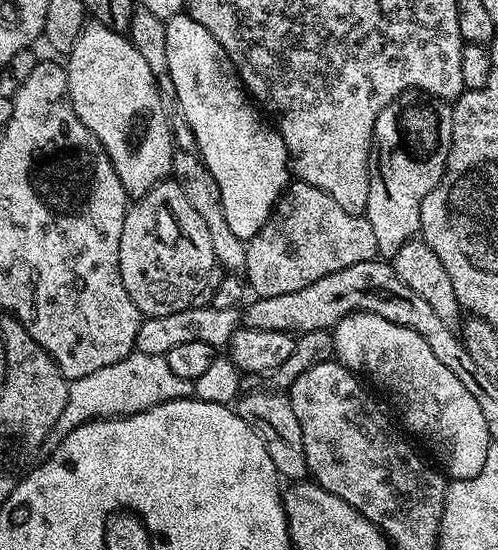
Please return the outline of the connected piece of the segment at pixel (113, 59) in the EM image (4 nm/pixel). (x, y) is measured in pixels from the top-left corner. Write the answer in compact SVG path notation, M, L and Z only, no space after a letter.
M90 22L80 38L76 38L76 46L72 46L65 57L64 67L72 106L80 122L84 122L84 126L88 126L88 130L92 130L92 134L96 134L96 138L104 146L127 197L143 196L148 189L163 183L172 172L174 134L170 131L170 120L160 102L156 78L152 78L152 70L148 70L144 54L140 54L140 50L136 50L136 46L123 33Z

